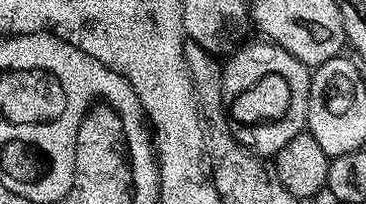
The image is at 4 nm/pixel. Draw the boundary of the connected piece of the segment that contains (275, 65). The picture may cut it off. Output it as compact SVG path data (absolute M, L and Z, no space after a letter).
M266 39L258 40L248 40L222 62L223 95L227 99L232 99L235 95L241 95L242 92L253 87L255 83L270 73L281 75L282 79L285 79L285 83L289 83L288 91L294 96L294 102L291 104L291 115L287 121L283 121L282 125L270 129L258 129L257 126L254 126L253 131L249 131L245 136L248 142L252 141L250 144L260 158L271 159L291 139L297 139L297 135L301 135L307 128L312 70L305 63L301 63L301 59L289 55L289 51L285 51L281 46L274 45L272 41Z

